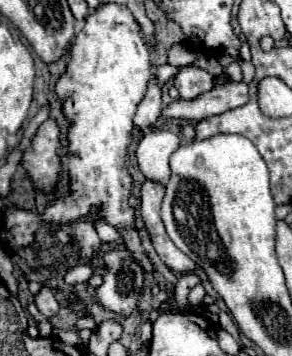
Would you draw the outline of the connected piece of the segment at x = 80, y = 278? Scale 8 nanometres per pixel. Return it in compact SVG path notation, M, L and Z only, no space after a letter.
M79 264L73 269L69 270L64 276L66 282L72 282L72 284L83 284L88 281L92 275L92 267L89 265Z

